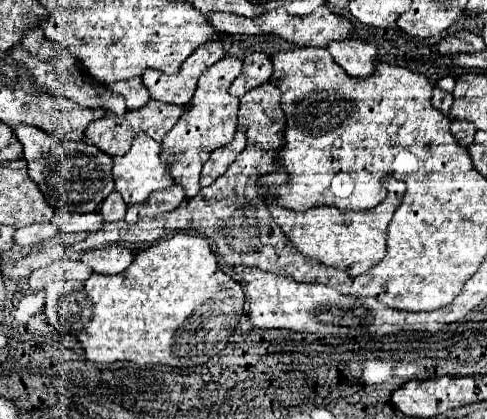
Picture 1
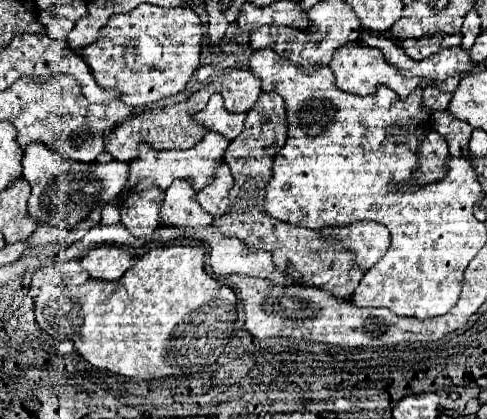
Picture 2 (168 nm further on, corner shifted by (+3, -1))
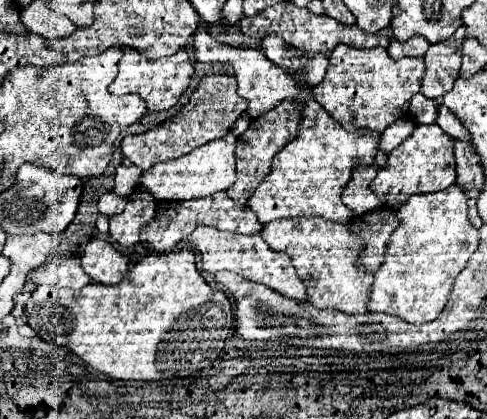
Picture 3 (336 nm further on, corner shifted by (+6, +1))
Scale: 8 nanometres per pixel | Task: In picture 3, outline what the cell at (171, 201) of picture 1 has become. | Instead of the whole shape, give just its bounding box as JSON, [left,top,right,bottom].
[109,192,155,246]

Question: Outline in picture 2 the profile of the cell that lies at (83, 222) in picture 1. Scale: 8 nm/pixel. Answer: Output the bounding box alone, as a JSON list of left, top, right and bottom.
[28,224,70,246]

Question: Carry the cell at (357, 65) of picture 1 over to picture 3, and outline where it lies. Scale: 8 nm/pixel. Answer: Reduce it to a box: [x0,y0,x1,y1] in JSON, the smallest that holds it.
[313,44,423,134]

